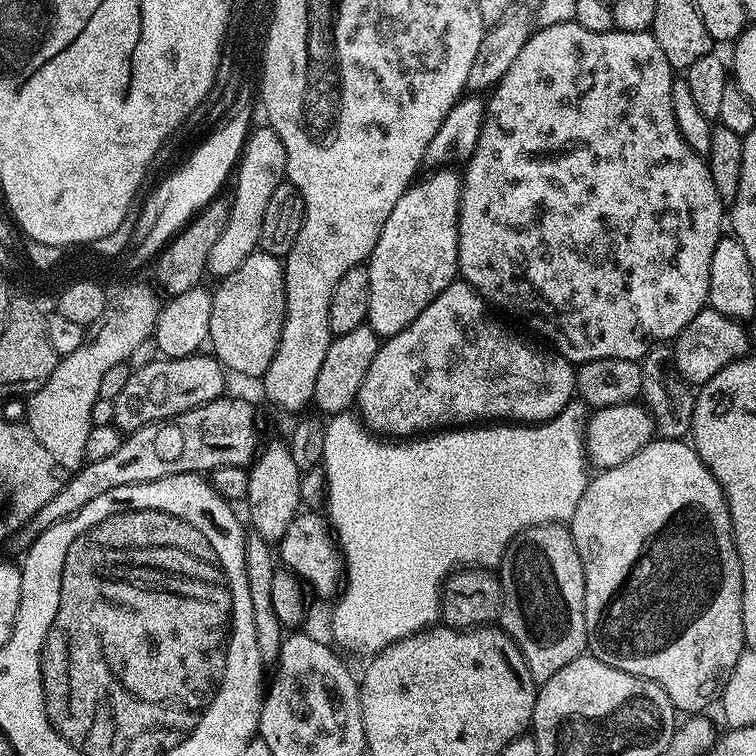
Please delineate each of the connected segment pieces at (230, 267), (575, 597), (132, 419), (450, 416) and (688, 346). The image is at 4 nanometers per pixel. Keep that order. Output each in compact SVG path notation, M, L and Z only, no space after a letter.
M270 126L253 127L247 135L247 140L240 152L239 161L234 169L234 182L230 203L228 206L228 221L226 230L222 230L222 238L214 242L208 259L207 275L223 278L234 274L250 254L260 247L262 234L262 218L266 214L266 205L274 190L285 183L288 167L286 166L286 146L282 146L282 138Z
M563 523L539 524L520 532L508 544L498 569L500 582L499 627L513 640L522 654L532 679L545 684L566 662L585 655L588 646L584 617L584 564L572 541L572 533Z
M197 354L177 360L154 359L130 374L130 382L126 382L122 394L118 394L114 400L115 427L131 434L143 424L169 420L199 404L219 400L226 392L224 376L226 377L224 365L211 354Z
M457 278L452 281L450 286L446 286L446 290L442 290L442 294L438 294L438 298L434 298L434 302L430 302L430 306L426 306L426 310L422 310L422 314L418 314L418 318L414 318L414 322L410 322L410 326L406 326L406 330L402 330L398 334L387 337L381 343L378 354L374 354L374 362L370 362L370 370L366 370L366 378L362 378L362 390L358 397L358 410L363 416L363 419L367 422L369 427L372 427L375 431L384 434L393 434L397 437L405 437L407 434L418 434L427 430L440 430L445 426L472 426L477 422L519 422L521 424L543 424L545 420L552 420L554 417L566 407L567 404L573 403L574 397L577 395L576 390L576 368L574 367L571 360L568 360L558 351L553 350L551 347L544 346L545 348L539 348L536 344L527 344L520 336L515 336L502 321L499 320L501 317L493 312L487 300L483 300L480 295L471 288L468 283L463 279Z
M705 306L690 322L674 341L672 356L676 360L676 370L679 379L689 386L704 384L718 370L735 363L736 360L743 360L749 355L748 332L743 323L738 320L731 320L726 314L718 314L718 310Z

